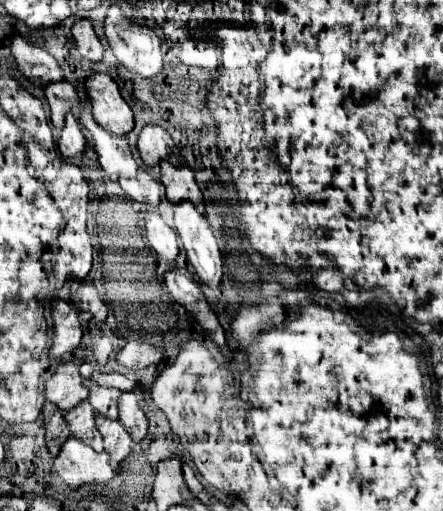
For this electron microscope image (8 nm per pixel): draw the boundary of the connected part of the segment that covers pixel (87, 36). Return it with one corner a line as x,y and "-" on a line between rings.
80,22
72,26
72,36
76,40
76,46
82,54
82,58
88,58
90,62
100,62
104,54
104,46
98,40
94,28
88,22

